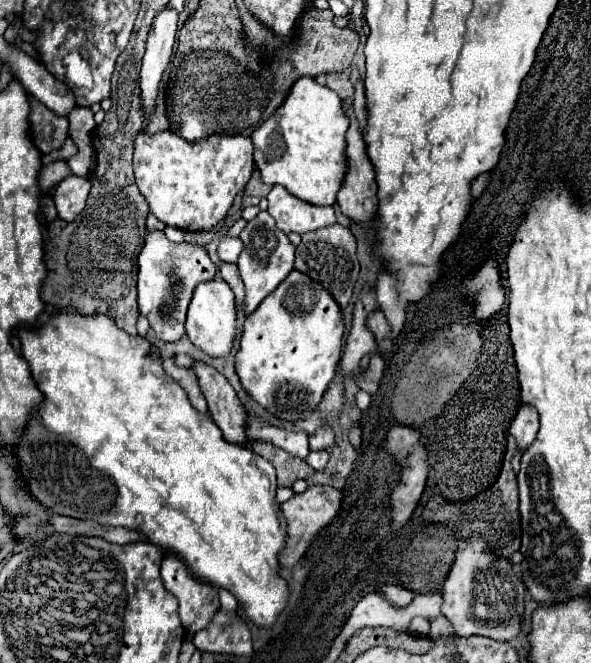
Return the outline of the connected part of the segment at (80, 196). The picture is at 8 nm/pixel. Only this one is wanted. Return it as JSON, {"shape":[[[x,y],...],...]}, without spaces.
{"shape":[[[69,175],[67,179],[63,179],[57,185],[57,191],[53,195],[59,219],[63,221],[73,221],[87,203],[87,195],[89,195],[89,181],[85,177],[77,177],[77,175]]]}

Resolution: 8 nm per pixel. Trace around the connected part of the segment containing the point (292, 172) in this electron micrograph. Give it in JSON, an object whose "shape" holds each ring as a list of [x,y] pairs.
{"shape":[[[301,77],[277,113],[251,135],[263,183],[283,185],[291,195],[313,205],[335,205],[347,169],[347,129],[343,99],[315,79]]]}

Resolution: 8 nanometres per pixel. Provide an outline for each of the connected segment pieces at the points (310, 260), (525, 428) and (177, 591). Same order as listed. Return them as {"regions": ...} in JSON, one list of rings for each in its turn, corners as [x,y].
{"regions":[[[[339,223],[325,227],[325,229],[303,233],[301,245],[295,251],[295,269],[301,273],[307,273],[311,279],[319,281],[337,299],[337,303],[345,309],[351,299],[357,275],[359,275],[359,261],[355,257],[355,247],[357,247],[357,241],[353,237],[351,229],[345,225],[339,225]]],[[[521,407],[511,423],[511,429],[509,429],[509,433],[515,437],[519,451],[525,451],[535,441],[537,429],[539,429],[537,411],[529,409],[529,407]]],[[[165,555],[161,579],[165,589],[177,597],[179,619],[189,633],[201,631],[219,611],[217,589],[203,581],[195,581],[195,577],[177,557]]]]}

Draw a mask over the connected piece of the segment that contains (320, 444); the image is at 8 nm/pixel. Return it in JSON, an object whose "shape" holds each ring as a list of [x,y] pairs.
{"shape":[[[319,427],[309,441],[311,441],[311,445],[313,445],[315,451],[323,451],[323,449],[329,449],[335,443],[335,433],[331,429]]]}

